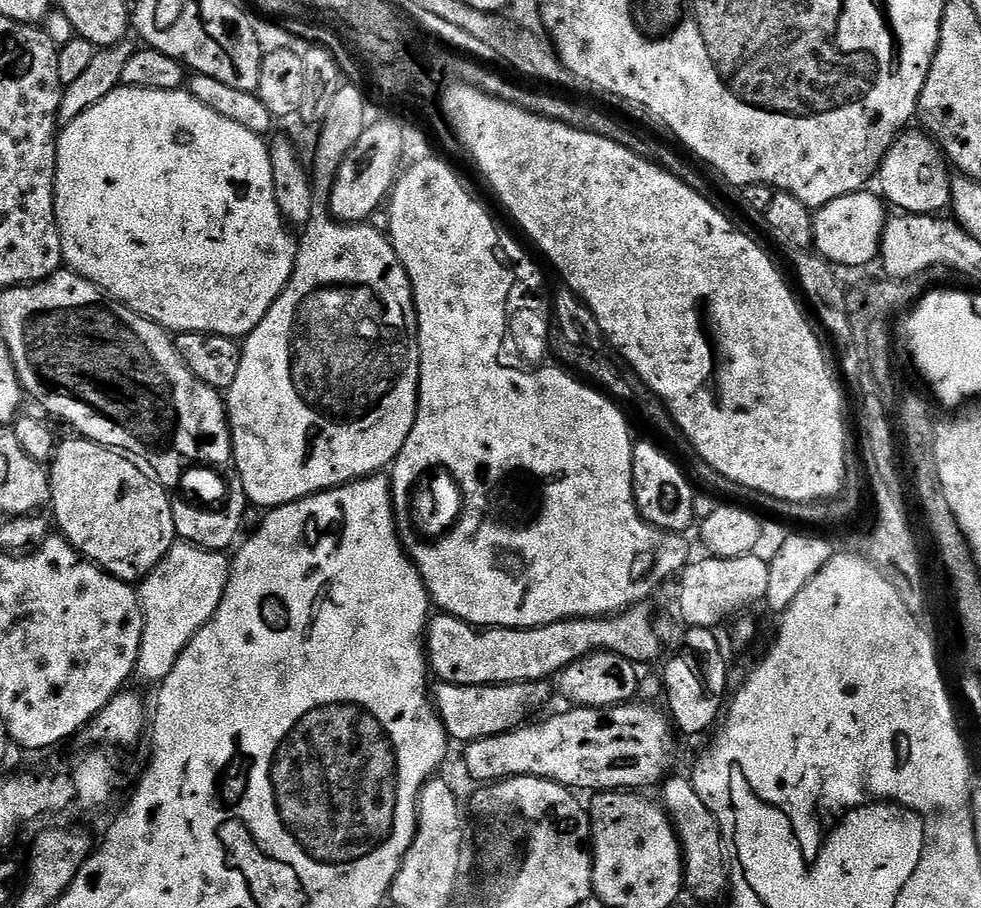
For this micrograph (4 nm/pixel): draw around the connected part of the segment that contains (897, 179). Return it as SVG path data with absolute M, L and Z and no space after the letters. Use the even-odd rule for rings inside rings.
M914 129L902 132L884 156L878 173L879 191L891 207L903 213L938 214L951 205L952 172L940 146L927 133Z

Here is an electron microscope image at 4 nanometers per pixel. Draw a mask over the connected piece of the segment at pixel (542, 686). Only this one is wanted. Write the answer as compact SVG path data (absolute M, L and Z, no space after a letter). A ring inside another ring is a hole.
M524 681L520 684L446 684L437 683L432 696L449 737L456 743L469 744L475 740L498 736L521 727L528 714L542 707L554 688L549 681Z

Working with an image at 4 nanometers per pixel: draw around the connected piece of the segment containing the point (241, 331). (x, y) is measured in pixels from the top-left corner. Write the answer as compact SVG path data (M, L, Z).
M119 86L106 94L96 105L90 106L76 120L65 125L59 131L56 142L56 197L54 198L54 210L56 211L56 224L60 227L60 241L62 242L64 264L71 271L77 272L82 278L86 278L96 288L100 289L105 296L115 301L115 303L125 304L130 310L134 310L138 315L162 325L172 334L179 334L181 332L209 332L210 334L222 334L223 336L233 338L249 336L258 326L258 322L262 322L262 318L266 318L270 306L274 306L274 302L284 292L284 288L290 282L292 271L296 265L298 240L295 235L291 236L293 233L290 231L284 215L278 210L278 202L274 198L274 174L270 170L270 154L268 153L268 144L265 137L246 130L246 126L238 126L238 122L230 122L230 118L222 118L222 114L214 114L214 110L210 110L210 106L202 106L202 102L198 102L198 98L194 98L191 92L187 90L175 92L174 90L146 90L145 88Z

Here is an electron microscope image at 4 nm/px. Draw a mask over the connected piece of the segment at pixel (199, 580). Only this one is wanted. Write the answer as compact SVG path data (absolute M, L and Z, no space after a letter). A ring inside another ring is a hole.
M177 542L158 562L154 571L139 581L138 595L140 608L144 612L144 633L142 646L136 659L135 679L145 680L152 686L174 670L174 662L186 650L186 646L214 618L218 606L222 602L222 594L226 594L230 560L224 552L211 552L196 544Z

